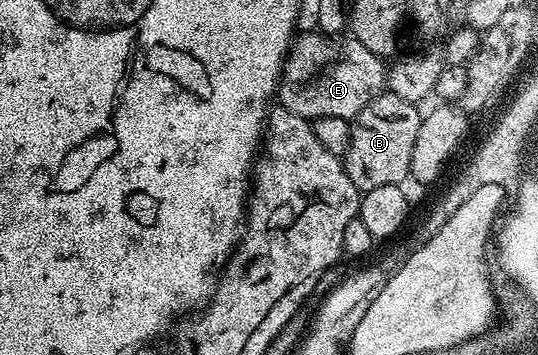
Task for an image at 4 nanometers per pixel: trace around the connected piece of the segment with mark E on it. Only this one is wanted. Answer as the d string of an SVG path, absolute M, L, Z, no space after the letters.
M312 30L301 36L302 33L291 43L290 55L282 65L282 78L276 93L281 107L311 122L325 116L353 121L375 98L382 95L388 84L388 68L383 57L372 54L368 46L353 38L326 35L319 30Z

